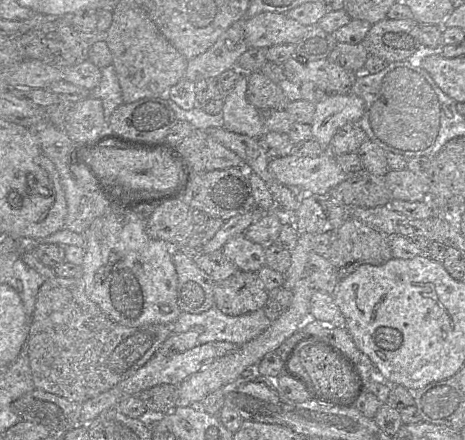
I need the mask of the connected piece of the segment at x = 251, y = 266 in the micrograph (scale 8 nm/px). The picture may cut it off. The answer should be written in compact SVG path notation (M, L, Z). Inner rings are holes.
M244 234L230 238L221 251L238 270L258 272L265 264L265 248L249 240Z

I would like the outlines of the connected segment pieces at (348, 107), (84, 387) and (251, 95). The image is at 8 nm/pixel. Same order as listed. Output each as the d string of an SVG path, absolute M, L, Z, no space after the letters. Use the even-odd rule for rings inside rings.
M351 93L327 94L315 103L315 113L311 122L312 138L326 150L337 130L348 122L357 122L365 109L364 100Z
M55 276L46 279L39 289L36 307L31 317L28 336L28 356L32 378L36 388L83 403L109 391L120 381L145 365L158 347L171 334L171 325L149 324L129 327L110 320L85 294L82 278Z
M261 71L247 74L248 101L259 110L285 109L288 98L279 85Z

